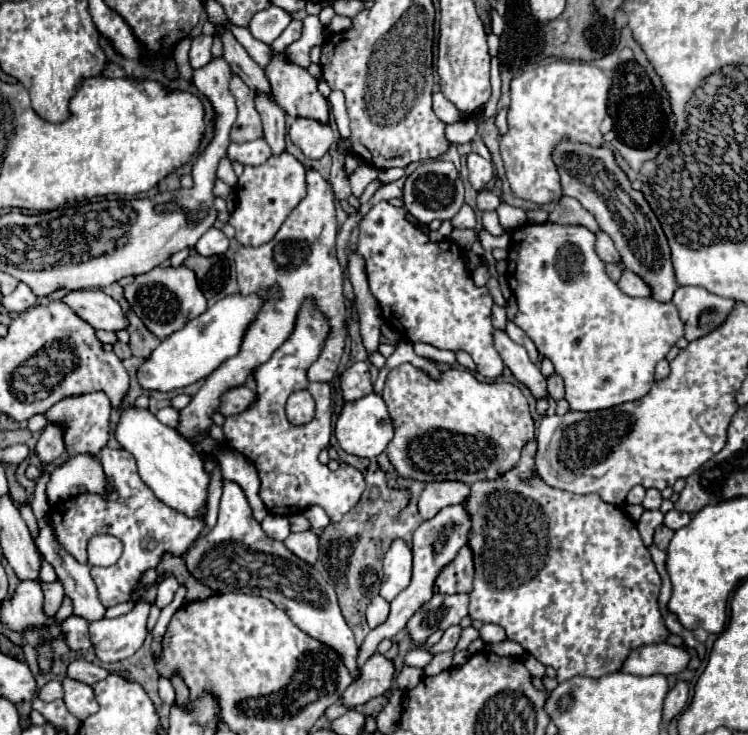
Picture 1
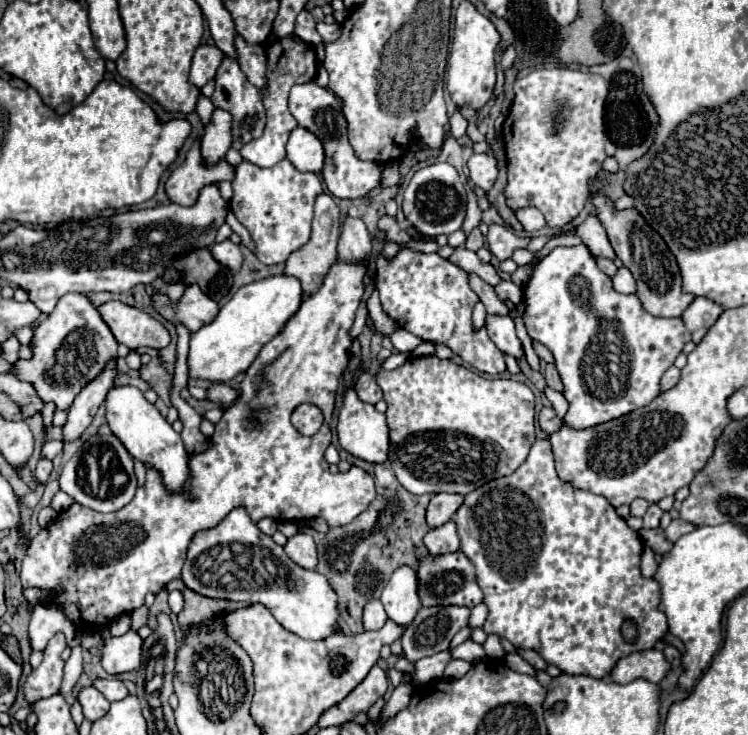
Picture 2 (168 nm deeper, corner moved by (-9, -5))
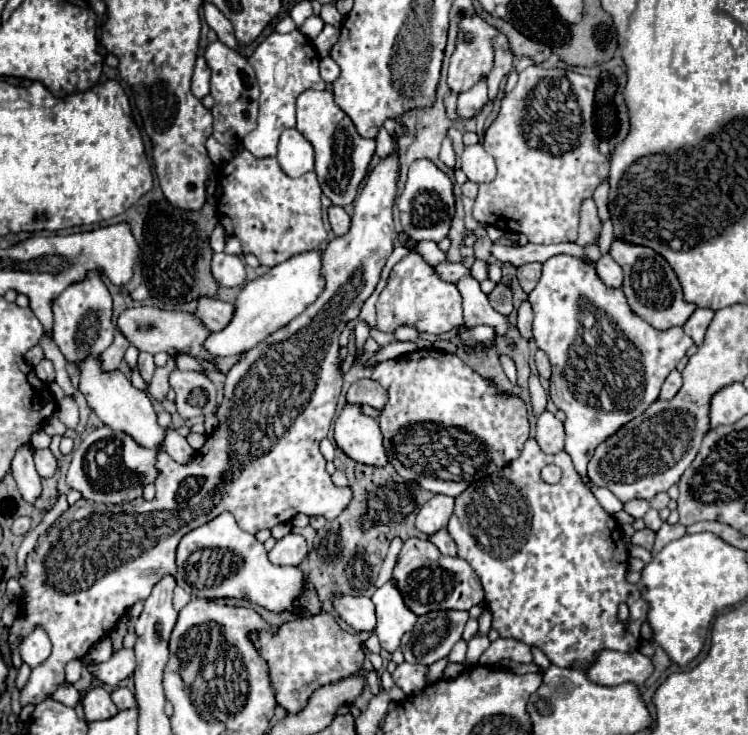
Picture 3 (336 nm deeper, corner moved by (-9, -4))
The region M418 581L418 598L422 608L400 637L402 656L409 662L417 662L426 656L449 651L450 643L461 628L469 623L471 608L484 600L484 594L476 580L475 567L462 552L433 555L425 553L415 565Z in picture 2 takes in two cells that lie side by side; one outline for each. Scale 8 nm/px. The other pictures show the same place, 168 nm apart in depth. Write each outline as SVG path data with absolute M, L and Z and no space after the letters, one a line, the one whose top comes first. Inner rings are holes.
M460 551L440 555L425 553L418 559L415 569L422 607L464 606L471 609L484 600L483 591L477 584L475 567Z
M464 606L422 607L409 626L404 627L400 637L403 647L402 656L409 662L417 662L426 656L449 651L450 643L461 628L469 623L471 609Z

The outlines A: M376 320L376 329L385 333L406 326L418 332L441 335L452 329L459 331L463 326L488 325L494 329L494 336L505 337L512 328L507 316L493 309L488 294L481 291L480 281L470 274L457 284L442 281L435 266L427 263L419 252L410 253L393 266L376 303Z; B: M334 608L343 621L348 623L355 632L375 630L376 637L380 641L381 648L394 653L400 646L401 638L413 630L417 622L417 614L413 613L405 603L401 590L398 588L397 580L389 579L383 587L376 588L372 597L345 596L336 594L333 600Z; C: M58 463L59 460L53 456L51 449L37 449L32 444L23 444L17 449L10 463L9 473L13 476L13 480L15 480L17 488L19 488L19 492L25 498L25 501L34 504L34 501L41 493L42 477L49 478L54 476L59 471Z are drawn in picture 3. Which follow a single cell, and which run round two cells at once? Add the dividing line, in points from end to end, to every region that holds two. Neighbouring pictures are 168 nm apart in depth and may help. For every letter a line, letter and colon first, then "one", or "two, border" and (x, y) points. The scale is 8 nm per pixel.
A: two, border (456, 284), (461, 298), (464, 325)
B: two, border (371, 598), (370, 600), (376, 614), (374, 629)
C: two, border (34, 448), (34, 467), (41, 477)

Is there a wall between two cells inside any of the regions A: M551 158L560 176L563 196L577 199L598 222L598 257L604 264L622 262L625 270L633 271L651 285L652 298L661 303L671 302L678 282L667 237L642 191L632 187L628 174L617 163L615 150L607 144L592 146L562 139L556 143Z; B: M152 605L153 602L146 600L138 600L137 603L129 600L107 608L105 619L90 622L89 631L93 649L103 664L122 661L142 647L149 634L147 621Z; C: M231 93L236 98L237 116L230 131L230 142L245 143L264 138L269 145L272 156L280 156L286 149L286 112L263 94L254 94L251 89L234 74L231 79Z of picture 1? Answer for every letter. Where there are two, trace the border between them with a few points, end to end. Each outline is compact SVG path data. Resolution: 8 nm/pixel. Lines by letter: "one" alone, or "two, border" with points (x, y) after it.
A: two, border (601, 230), (609, 236), (619, 253), (621, 261)
B: two, border (135, 603), (124, 614), (105, 618)
C: two, border (256, 94), (254, 103), (262, 123), (263, 137)

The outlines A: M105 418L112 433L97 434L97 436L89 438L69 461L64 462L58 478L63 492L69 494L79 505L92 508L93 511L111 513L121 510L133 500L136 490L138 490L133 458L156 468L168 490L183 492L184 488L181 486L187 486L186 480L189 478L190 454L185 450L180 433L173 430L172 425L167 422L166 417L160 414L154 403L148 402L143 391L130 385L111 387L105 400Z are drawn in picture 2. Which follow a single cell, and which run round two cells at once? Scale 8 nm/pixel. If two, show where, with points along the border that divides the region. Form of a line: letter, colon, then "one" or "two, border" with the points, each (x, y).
A: two, border (112, 432), (122, 445), (132, 458)

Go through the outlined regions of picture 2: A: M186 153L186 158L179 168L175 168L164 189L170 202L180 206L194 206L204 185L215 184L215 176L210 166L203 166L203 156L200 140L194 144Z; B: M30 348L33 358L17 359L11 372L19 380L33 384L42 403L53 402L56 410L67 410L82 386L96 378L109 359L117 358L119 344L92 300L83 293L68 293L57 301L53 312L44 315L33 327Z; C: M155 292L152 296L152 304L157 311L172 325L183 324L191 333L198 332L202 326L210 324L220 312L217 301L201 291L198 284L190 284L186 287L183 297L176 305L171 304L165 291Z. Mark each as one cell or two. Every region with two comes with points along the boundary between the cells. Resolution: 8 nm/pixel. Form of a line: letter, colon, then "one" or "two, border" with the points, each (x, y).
A: one
B: one
C: one

